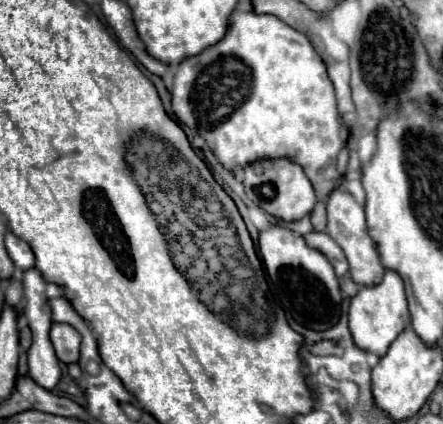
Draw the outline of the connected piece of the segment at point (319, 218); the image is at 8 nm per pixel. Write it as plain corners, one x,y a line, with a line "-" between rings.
318,201
316,207
312,209
310,221
312,221
312,225
314,225
316,231
324,231
326,229
326,207
324,207
322,201

